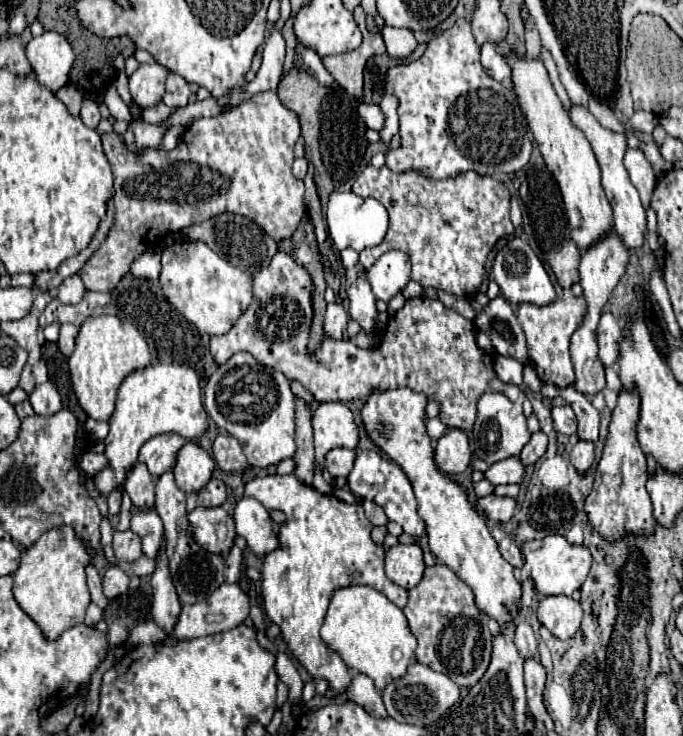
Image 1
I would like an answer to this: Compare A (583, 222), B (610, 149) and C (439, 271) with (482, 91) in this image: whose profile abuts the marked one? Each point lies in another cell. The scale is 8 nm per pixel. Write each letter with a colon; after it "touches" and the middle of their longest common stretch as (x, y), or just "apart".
A: touches (523, 114)
B: apart
C: touches (440, 179)

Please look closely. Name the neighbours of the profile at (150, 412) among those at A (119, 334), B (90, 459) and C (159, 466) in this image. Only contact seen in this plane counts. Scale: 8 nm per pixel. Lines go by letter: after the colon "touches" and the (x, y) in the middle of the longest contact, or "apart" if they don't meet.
A: touches (119, 387)
B: touches (103, 467)
C: touches (155, 436)

